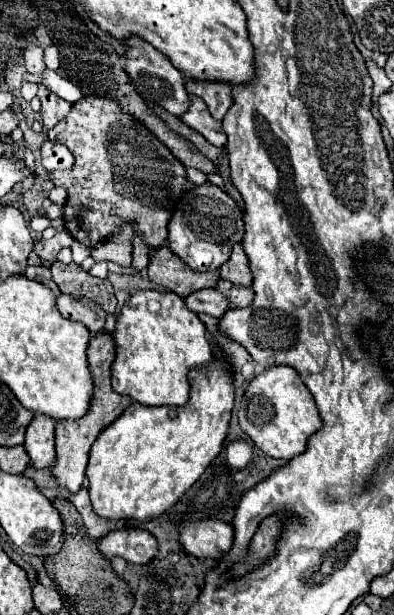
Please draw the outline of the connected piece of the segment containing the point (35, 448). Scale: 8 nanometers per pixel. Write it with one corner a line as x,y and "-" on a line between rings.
36,415
26,429
26,453
36,469
50,467
54,461
54,419
48,415

